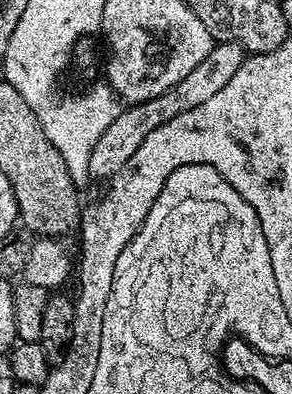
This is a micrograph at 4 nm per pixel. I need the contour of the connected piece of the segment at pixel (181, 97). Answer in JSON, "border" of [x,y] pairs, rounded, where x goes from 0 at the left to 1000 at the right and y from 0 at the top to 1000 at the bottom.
{"border":[[[740,109],[719,124],[719,135],[705,135],[705,155],[692,155],[654,185],[623,195],[610,216],[568,226],[568,236],[507,251],[497,261],[428,269],[411,292],[366,320],[363,338],[353,338],[312,381],[305,419],[312,452],[329,459],[332,454],[380,457],[387,444],[411,437],[418,419],[432,419],[432,409],[459,398],[459,378],[473,378],[473,368],[486,368],[486,358],[500,358],[500,348],[541,317],[575,312],[596,297],[610,297],[610,287],[630,287],[637,277],[664,277],[664,266],[692,266],[692,256],[733,246],[733,236],[767,223],[774,206],[788,206],[788,195],[815,185],[839,147],[842,132],[825,109]]]}

